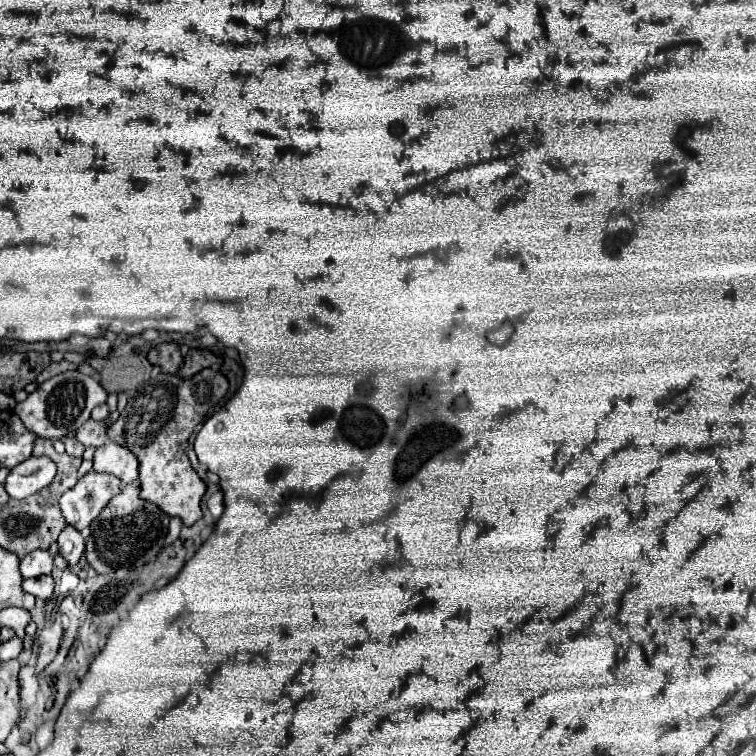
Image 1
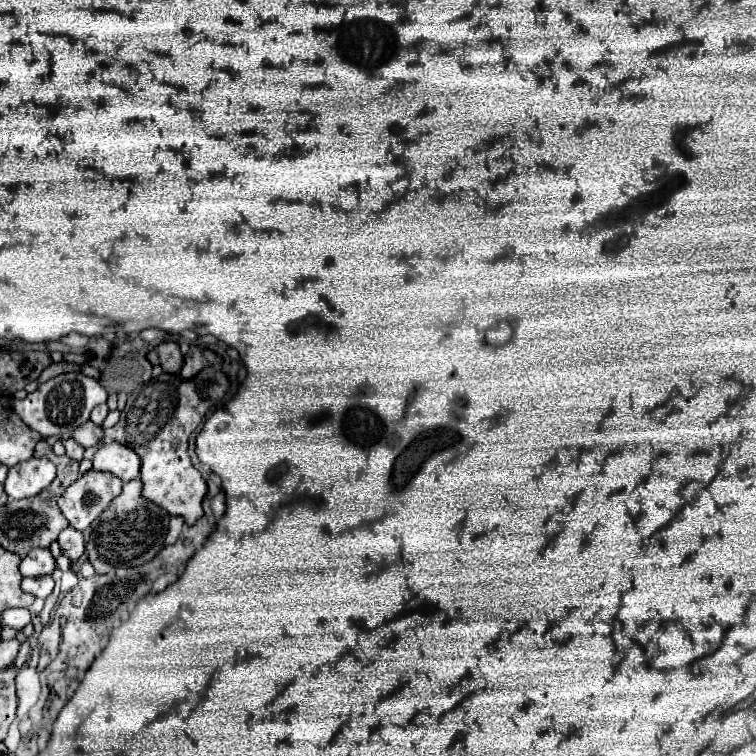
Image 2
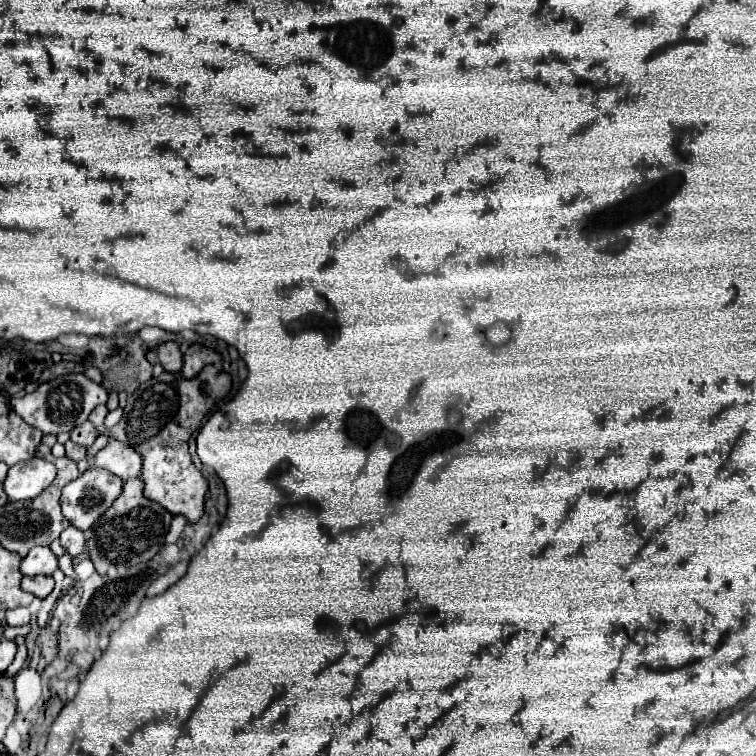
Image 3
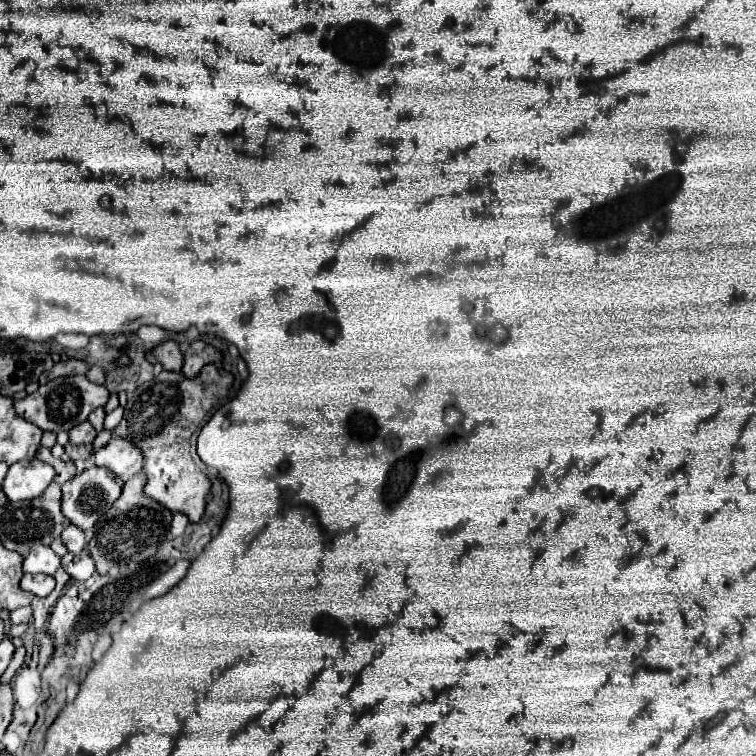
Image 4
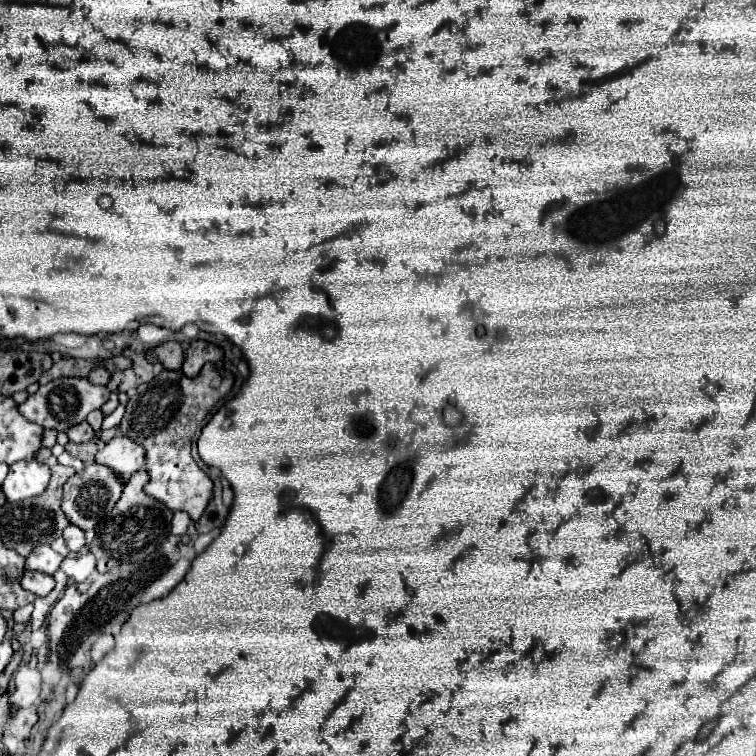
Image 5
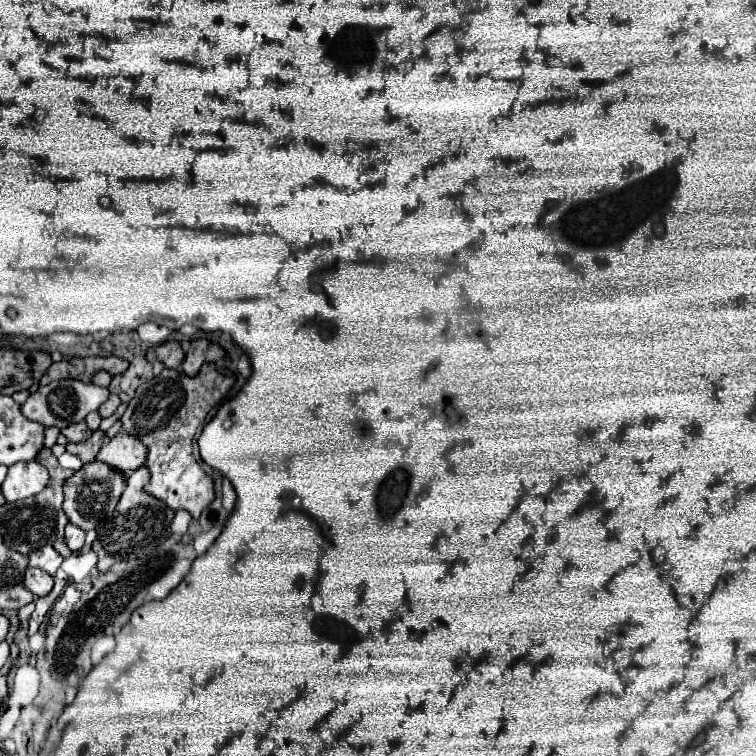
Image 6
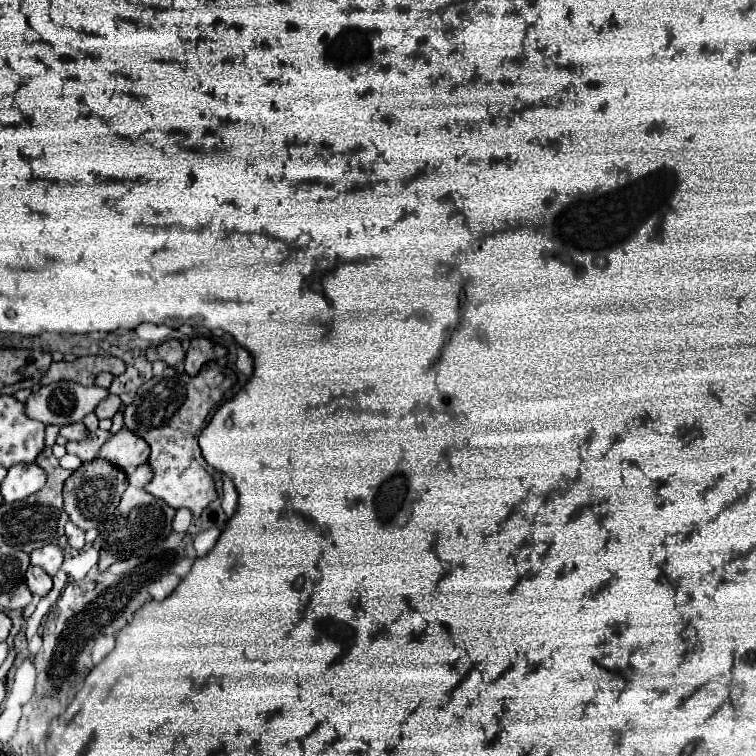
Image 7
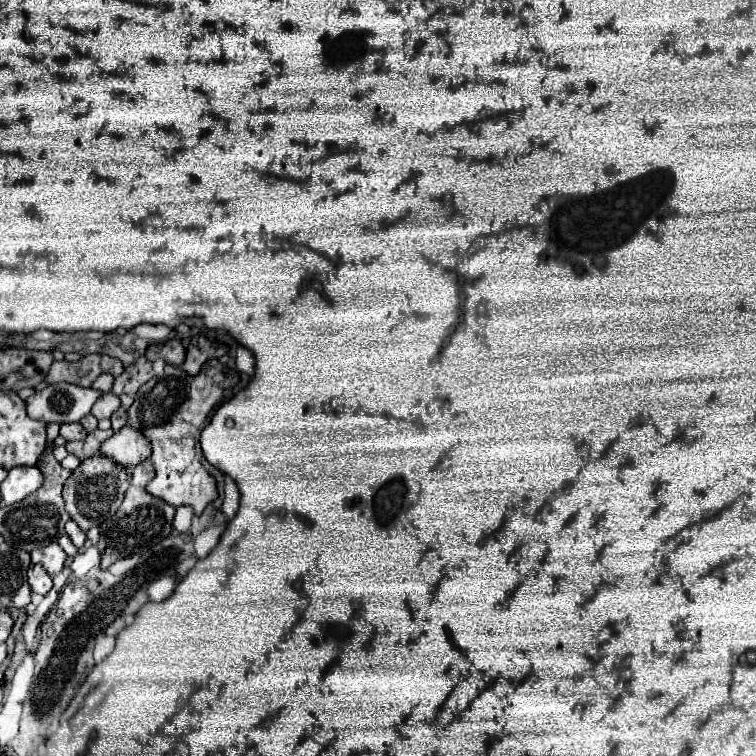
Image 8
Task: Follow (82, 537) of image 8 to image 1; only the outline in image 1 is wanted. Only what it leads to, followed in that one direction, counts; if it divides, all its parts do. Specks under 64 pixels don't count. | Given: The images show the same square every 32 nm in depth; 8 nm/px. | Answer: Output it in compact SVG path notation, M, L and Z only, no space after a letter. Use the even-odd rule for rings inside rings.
M66 526L60 532L58 546L60 546L60 554L68 560L68 566L74 566L82 558L82 554L84 554L84 538L72 526Z

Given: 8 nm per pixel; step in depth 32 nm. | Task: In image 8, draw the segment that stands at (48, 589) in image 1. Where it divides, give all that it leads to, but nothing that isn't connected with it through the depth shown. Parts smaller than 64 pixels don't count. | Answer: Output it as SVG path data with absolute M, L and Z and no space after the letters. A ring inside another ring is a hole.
M30 564L30 568L28 568L28 582L30 582L32 592L40 594L40 596L44 596L48 592L48 588L52 588L52 578L38 564Z

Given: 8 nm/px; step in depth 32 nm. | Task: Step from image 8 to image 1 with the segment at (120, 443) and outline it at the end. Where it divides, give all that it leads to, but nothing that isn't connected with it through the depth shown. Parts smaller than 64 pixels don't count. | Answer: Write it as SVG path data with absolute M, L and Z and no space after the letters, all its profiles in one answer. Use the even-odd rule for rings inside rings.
M108 442L100 448L96 448L94 470L108 472L108 474L120 478L122 484L128 484L138 478L138 460L132 452L128 452L128 448Z

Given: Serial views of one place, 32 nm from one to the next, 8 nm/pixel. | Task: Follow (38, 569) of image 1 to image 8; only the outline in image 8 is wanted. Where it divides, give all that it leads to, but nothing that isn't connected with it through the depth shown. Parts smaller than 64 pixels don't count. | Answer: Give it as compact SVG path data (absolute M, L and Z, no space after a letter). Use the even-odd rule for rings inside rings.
M52 542L44 548L36 548L36 550L30 552L30 556L32 556L32 564L44 566L50 576L58 574L64 568L64 562L66 562L66 552L60 548L58 542Z

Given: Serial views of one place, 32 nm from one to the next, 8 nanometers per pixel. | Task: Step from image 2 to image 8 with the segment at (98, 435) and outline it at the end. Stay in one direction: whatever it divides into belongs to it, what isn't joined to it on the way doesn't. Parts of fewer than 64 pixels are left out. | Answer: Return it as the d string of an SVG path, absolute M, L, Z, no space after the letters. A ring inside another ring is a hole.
M72 422L72 424L62 424L60 426L60 436L64 440L84 440L86 438L86 430L82 428L82 424Z

